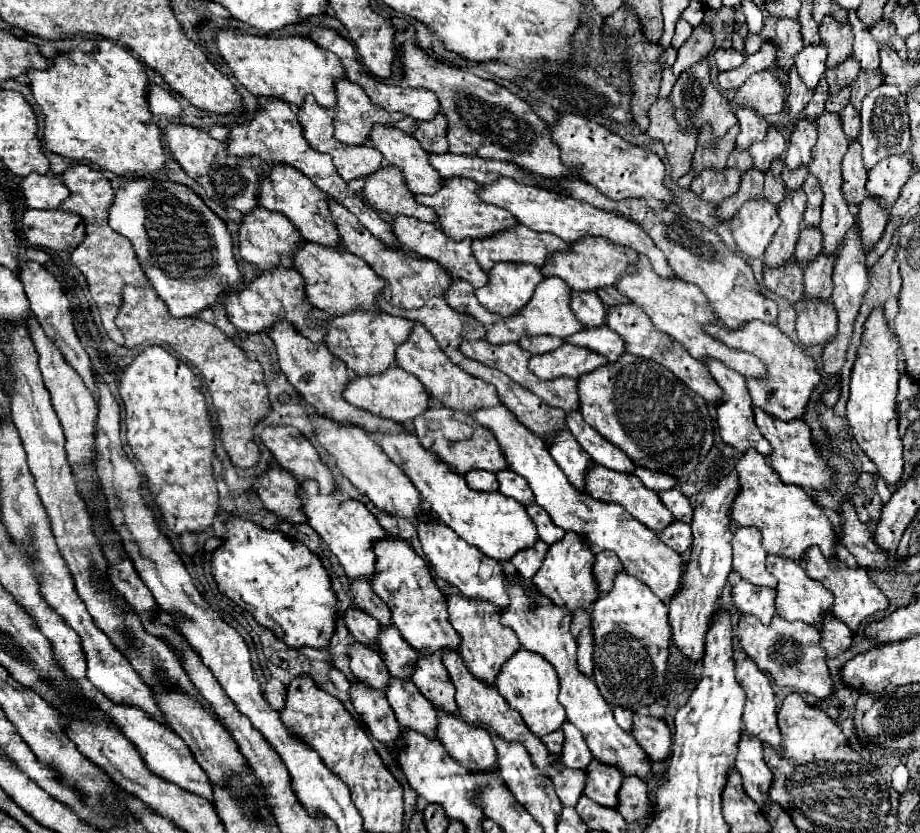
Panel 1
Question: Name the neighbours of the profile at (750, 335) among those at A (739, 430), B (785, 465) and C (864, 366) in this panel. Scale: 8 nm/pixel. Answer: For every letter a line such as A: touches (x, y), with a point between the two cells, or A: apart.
A: touches (749, 391)
B: touches (774, 415)
C: apart

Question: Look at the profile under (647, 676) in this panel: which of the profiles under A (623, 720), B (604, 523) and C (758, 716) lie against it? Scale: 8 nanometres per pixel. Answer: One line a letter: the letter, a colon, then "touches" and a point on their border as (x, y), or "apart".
A: touches (623, 706)
B: touches (645, 585)
C: apart

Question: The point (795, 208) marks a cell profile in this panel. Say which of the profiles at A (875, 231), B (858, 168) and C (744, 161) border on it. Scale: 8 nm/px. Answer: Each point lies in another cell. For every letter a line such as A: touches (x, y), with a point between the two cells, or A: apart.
A: apart
B: apart
C: apart

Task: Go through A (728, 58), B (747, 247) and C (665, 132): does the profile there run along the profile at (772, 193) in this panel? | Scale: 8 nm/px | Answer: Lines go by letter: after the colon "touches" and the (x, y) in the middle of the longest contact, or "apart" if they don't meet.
A: apart
B: touches (770, 202)
C: apart

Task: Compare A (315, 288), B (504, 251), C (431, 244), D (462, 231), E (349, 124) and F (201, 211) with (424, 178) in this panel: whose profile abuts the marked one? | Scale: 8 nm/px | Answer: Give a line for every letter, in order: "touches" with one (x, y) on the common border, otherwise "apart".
A: apart
B: apart
C: apart
D: touches (430, 193)
E: touches (373, 124)
F: apart

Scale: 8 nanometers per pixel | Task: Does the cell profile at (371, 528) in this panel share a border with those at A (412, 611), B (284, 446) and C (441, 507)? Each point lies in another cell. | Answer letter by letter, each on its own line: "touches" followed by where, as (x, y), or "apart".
A: touches (373, 565)
B: touches (318, 486)
C: apart

